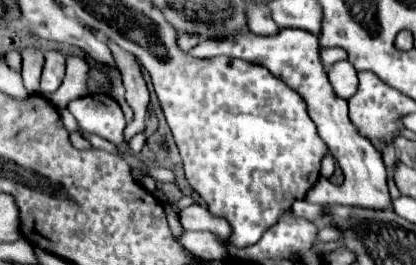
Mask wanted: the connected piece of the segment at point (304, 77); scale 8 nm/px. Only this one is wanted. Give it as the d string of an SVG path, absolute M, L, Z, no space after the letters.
M284 28L276 36L254 36L252 32L240 32L226 40L212 40L210 48L192 48L192 56L210 58L214 54L226 54L234 58L242 58L248 62L258 62L266 66L274 76L280 76L290 88L300 92L308 104L308 112L318 126L320 138L326 142L330 154L338 160L344 182L340 186L323 183L323 177L306 194L306 200L312 204L348 204L348 206L362 206L362 208L390 208L390 196L386 186L386 166L382 162L380 150L366 140L358 128L350 122L348 116L348 102L334 96L330 82L326 78L326 70L320 62L320 44L318 36L298 28Z

